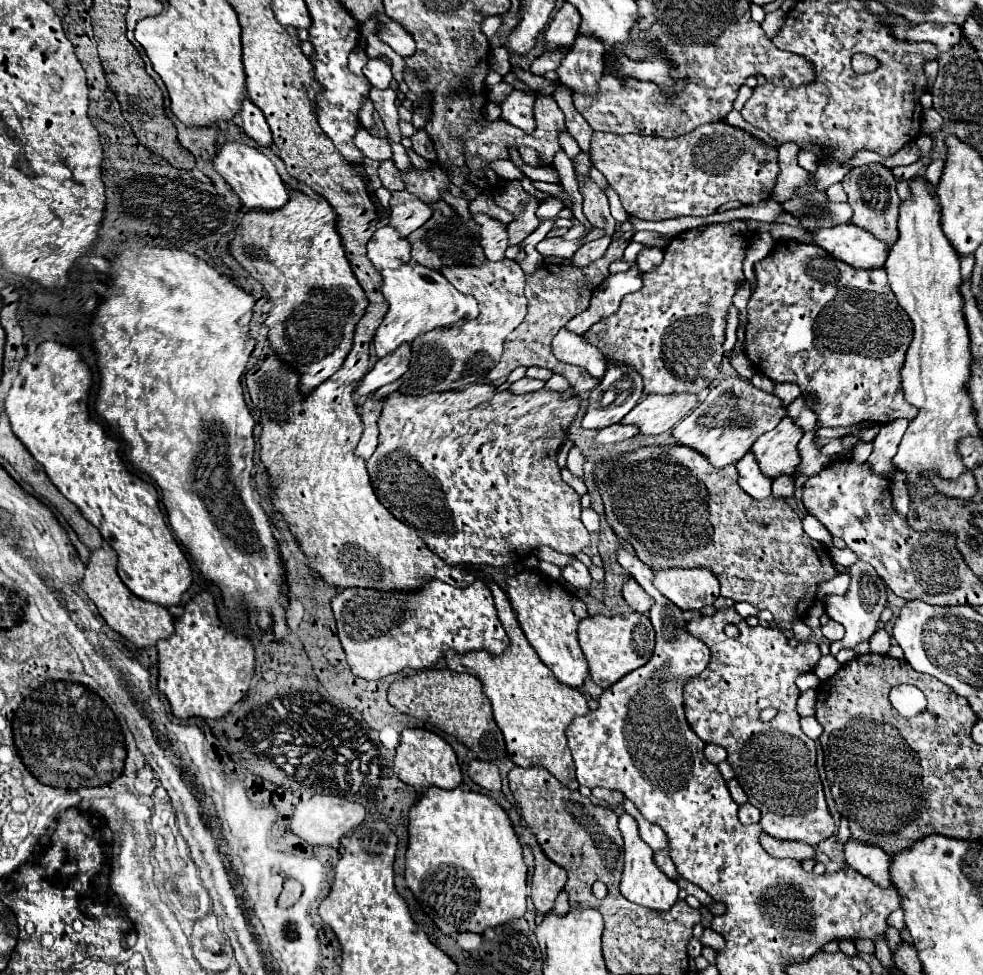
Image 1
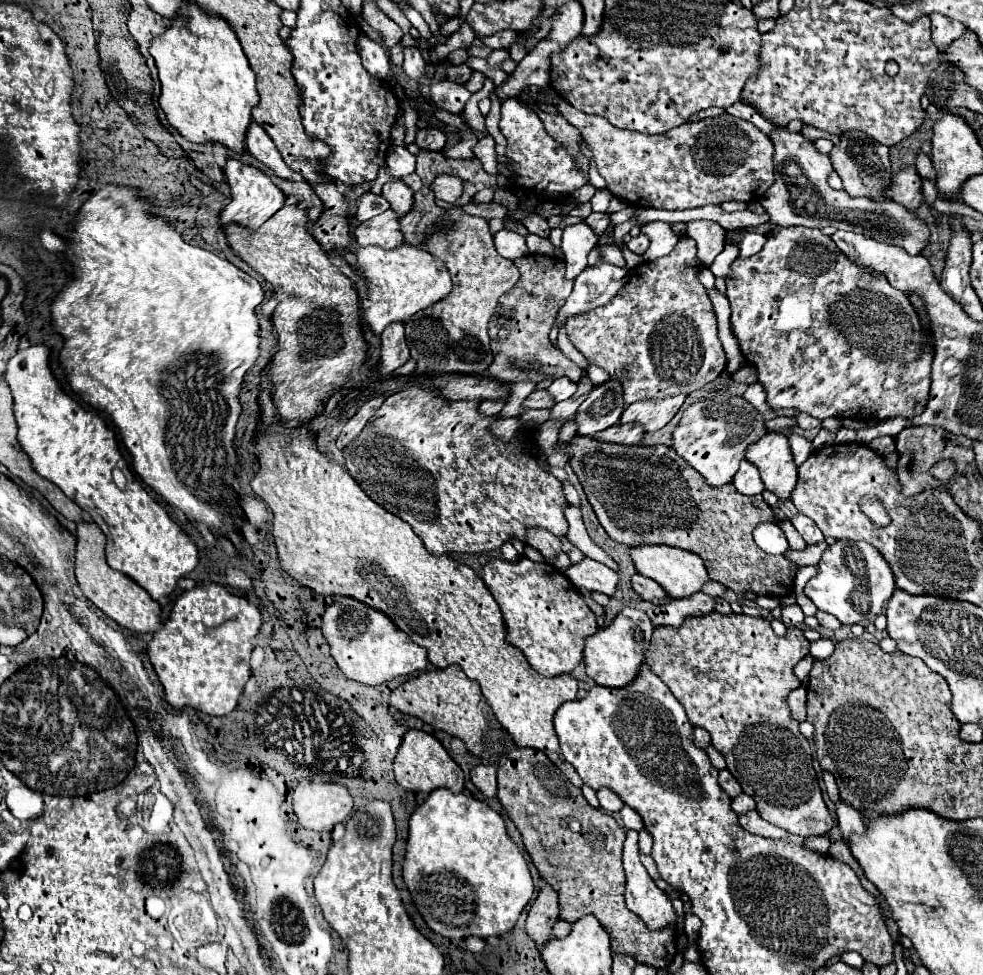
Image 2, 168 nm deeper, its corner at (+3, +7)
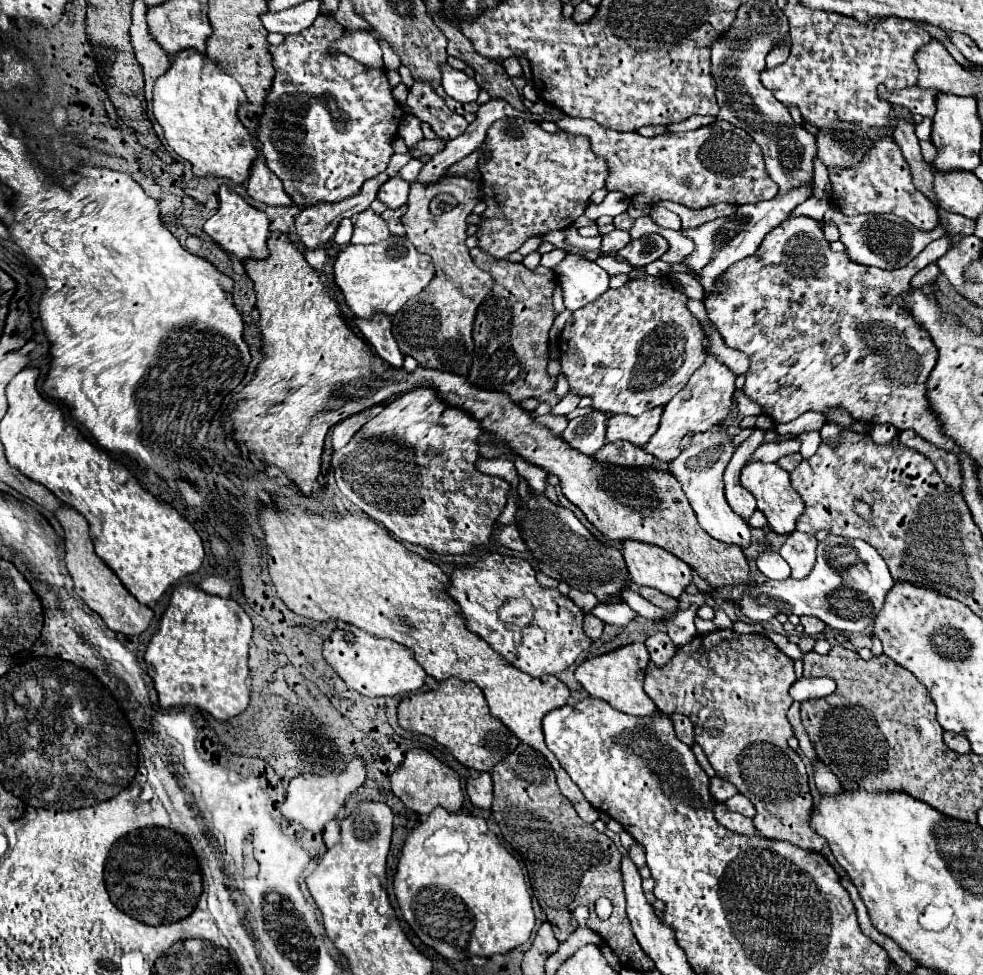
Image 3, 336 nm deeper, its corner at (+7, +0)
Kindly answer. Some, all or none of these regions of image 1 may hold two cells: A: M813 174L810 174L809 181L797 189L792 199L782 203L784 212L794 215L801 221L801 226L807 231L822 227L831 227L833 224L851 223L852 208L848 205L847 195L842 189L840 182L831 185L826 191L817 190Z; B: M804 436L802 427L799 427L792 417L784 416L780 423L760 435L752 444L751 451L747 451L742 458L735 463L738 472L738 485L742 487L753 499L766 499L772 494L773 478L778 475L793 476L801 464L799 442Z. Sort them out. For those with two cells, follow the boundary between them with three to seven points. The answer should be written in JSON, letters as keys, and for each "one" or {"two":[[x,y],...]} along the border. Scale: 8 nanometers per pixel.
{"A":{"two":[[825,191],[825,197],[829,201],[846,202]]},"B":{"two":[[751,450],[758,466],[772,478]]}}

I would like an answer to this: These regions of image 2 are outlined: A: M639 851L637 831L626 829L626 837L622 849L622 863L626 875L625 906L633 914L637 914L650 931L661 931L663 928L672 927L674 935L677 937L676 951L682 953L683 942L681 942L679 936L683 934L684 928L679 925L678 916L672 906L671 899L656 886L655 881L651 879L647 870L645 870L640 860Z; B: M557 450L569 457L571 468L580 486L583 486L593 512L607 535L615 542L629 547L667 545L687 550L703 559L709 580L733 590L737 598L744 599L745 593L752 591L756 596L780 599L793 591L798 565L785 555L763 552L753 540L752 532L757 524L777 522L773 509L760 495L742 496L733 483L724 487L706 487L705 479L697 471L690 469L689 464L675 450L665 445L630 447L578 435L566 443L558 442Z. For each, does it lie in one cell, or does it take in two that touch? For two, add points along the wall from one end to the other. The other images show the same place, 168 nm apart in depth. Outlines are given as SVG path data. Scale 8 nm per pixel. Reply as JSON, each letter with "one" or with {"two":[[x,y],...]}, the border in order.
{"A":"one","B":"one"}

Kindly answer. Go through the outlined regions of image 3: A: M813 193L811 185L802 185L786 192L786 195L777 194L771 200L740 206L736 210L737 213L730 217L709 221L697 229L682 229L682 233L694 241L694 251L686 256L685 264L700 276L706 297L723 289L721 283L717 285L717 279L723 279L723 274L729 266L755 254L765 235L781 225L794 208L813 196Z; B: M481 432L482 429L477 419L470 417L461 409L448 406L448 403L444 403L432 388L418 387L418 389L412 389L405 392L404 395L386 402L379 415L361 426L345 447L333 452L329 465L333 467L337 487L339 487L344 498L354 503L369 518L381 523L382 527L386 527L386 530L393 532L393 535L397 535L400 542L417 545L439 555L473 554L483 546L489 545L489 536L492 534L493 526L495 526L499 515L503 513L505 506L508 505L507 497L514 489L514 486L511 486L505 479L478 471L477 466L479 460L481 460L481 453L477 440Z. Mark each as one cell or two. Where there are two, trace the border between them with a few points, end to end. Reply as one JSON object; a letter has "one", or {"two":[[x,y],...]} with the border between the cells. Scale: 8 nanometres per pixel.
{"A":"one","B":"one"}

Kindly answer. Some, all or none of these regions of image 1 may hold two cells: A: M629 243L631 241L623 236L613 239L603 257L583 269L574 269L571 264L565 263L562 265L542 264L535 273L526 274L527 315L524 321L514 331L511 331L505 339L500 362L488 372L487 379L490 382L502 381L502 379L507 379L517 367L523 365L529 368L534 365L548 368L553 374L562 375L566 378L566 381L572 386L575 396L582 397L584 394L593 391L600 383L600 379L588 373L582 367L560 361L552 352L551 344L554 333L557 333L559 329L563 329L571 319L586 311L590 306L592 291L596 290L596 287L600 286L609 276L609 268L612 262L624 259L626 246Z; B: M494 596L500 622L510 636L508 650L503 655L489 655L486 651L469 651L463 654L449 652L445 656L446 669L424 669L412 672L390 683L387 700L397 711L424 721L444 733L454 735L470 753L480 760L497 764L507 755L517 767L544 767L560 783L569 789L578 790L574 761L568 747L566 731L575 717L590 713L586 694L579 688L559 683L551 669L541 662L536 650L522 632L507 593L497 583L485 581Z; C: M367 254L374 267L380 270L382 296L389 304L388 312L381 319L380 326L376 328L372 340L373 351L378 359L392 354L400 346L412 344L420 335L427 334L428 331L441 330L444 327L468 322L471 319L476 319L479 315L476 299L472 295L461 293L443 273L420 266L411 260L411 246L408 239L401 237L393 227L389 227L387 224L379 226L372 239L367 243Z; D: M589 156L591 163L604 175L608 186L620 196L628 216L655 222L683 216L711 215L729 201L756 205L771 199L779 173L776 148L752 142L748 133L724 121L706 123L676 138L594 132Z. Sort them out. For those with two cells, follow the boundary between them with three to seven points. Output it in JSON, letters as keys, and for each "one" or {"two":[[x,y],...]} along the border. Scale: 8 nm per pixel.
{"A":"one","B":{"two":[[448,668],[470,672],[480,681],[508,754]]},"C":{"two":[[412,261],[397,268],[384,268],[380,270]]},"D":"one"}

